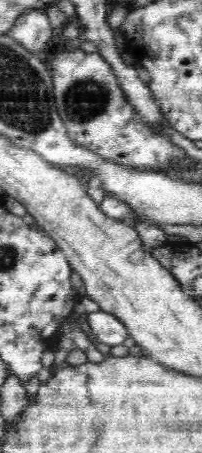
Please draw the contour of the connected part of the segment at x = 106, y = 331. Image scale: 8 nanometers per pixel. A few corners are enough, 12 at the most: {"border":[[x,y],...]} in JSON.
{"border":[[112,313],[88,314],[95,343],[114,347],[131,338]]}

